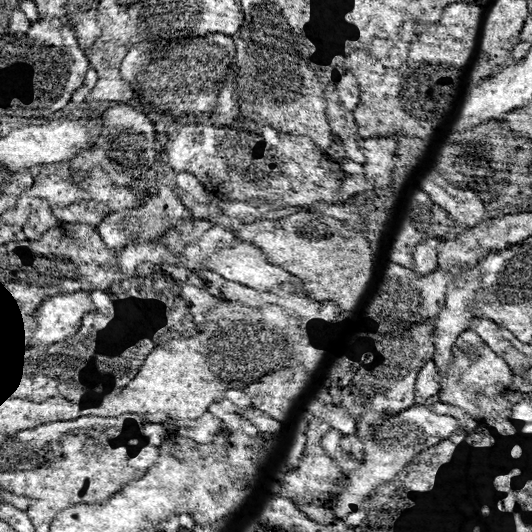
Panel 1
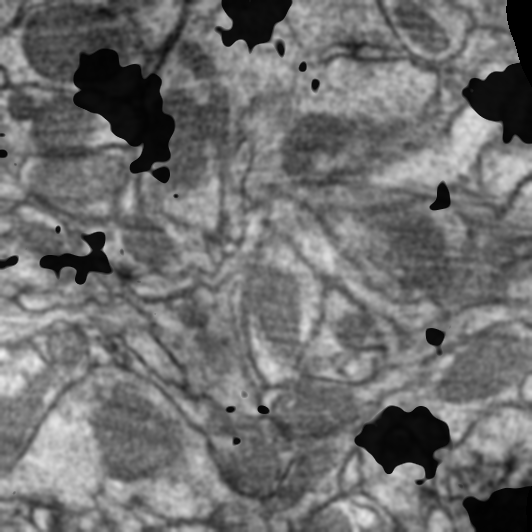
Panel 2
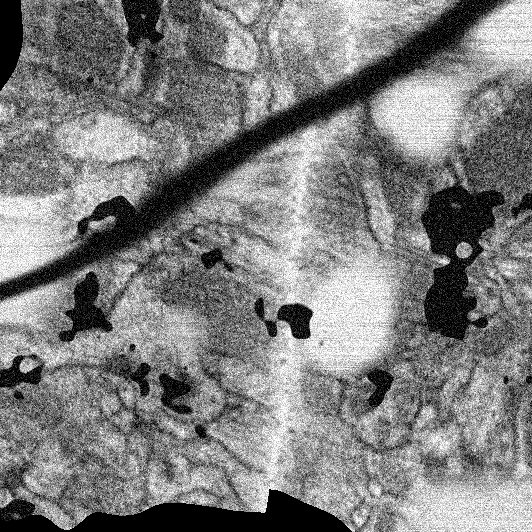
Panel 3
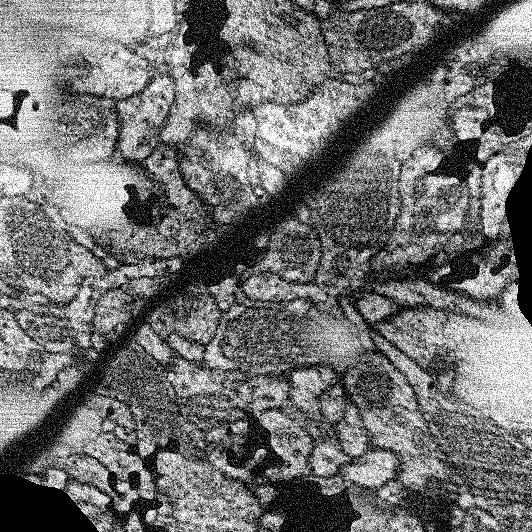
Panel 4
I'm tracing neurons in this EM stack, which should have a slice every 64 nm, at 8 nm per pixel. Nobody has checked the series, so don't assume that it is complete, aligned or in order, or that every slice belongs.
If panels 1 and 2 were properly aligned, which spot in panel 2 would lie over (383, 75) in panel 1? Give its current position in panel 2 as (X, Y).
(274, 131)

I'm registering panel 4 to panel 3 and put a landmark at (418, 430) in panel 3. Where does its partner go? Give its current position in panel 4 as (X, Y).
(322, 462)

